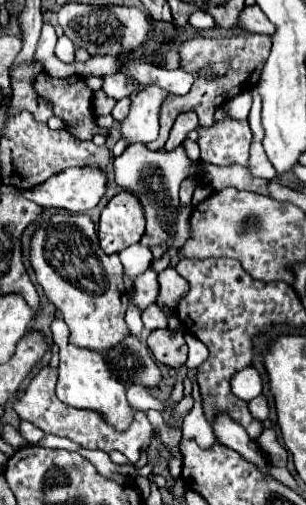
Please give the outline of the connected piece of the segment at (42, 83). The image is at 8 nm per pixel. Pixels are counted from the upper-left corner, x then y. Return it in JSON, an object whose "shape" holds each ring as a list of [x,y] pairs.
{"shape":[[[42,69],[42,71],[40,71],[40,77],[38,77],[36,83],[34,83],[34,87],[36,87],[36,91],[38,91],[40,97],[52,101],[54,113],[56,113],[58,117],[62,117],[62,119],[70,125],[70,133],[72,133],[72,135],[76,135],[76,137],[80,137],[80,139],[92,139],[96,133],[108,137],[108,129],[102,129],[102,127],[96,125],[96,117],[94,117],[92,107],[90,107],[90,99],[92,99],[94,93],[92,93],[92,89],[86,85],[86,79],[84,79],[84,77],[80,77],[80,75],[70,75],[70,77],[60,79],[60,77],[48,75],[48,73]]]}

